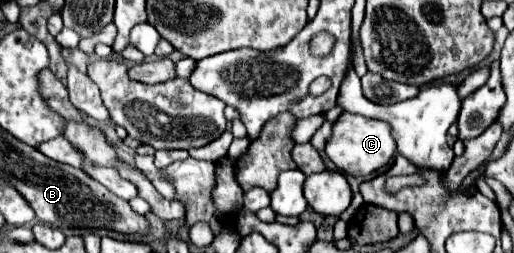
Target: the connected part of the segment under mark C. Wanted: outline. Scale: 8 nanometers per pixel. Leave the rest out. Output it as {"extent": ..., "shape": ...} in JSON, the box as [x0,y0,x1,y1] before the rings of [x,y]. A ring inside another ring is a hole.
{"extent":[325,112,397,176],"shape":[[[345,112],[333,126],[333,136],[327,140],[325,152],[335,162],[335,166],[345,174],[361,174],[367,176],[379,168],[383,168],[397,152],[395,138],[391,132],[391,126],[381,120],[365,118],[359,114]]]}

